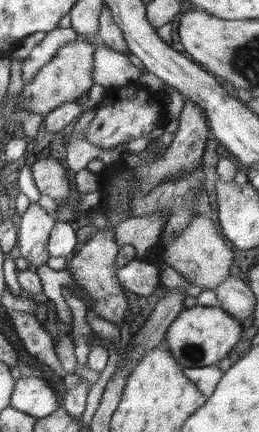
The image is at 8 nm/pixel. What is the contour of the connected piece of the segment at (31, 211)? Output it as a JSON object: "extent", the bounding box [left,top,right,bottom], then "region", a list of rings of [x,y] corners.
{"extent":[18,203,56,267],"region":[[[30,203],[21,216],[18,233],[20,256],[36,267],[47,264],[50,257],[48,238],[56,223],[55,219],[39,203]]]}

